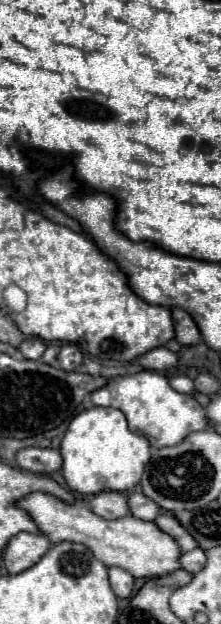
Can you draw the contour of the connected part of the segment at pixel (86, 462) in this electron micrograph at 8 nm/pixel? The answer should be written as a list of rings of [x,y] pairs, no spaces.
[[[90,408],[78,414],[60,444],[60,454],[64,458],[62,474],[72,492],[84,496],[100,494],[104,490],[128,492],[136,488],[144,466],[150,460],[150,442],[128,430],[126,418],[116,408]]]

